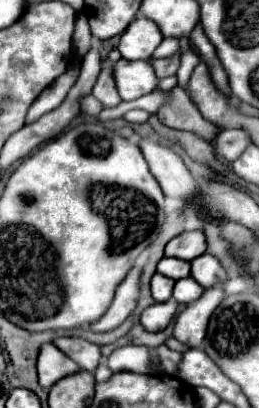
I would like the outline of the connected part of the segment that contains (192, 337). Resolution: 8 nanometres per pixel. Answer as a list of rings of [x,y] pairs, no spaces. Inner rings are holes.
[[[221,285],[205,289],[197,301],[189,303],[179,313],[179,317],[175,321],[173,337],[179,339],[181,343],[189,345],[189,347],[199,347],[201,341],[205,339],[209,317],[219,307],[221,299],[223,299],[223,287]]]

